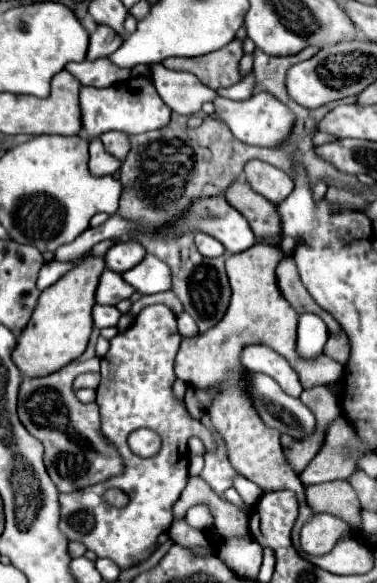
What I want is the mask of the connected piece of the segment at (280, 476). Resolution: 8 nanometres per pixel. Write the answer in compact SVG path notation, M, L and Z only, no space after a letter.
M259 241L247 251L227 257L225 269L227 269L229 283L233 289L227 315L207 333L181 341L179 353L175 357L175 375L177 379L185 381L187 385L193 385L195 389L215 391L213 401L207 409L207 415L211 417L215 431L223 437L227 457L239 475L257 483L263 491L287 491L289 489L297 495L299 517L293 525L291 539L293 539L293 545L299 547L299 531L303 527L303 521L307 521L313 515L313 511L303 501L305 489L303 489L301 479L293 473L293 469L287 465L283 457L283 449L279 443L281 433L275 431L273 427L267 427L263 419L259 419L259 413L255 411L255 405L251 403L251 397L247 395L247 383L251 383L251 377L241 363L241 351L249 345L267 345L275 349L279 355L283 355L291 363L291 367L297 371L299 381L305 389L341 380L343 365L329 359L327 355L321 355L315 361L301 361L297 357L295 339L297 339L299 315L287 303L287 299L283 299L277 279L275 279L275 267L279 265L281 259L283 259L283 253L279 247L265 245Z

